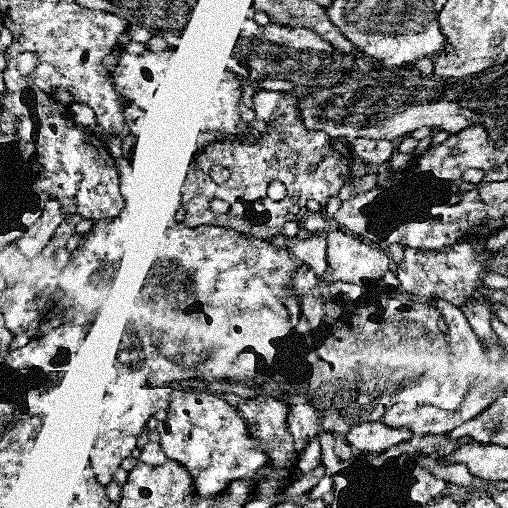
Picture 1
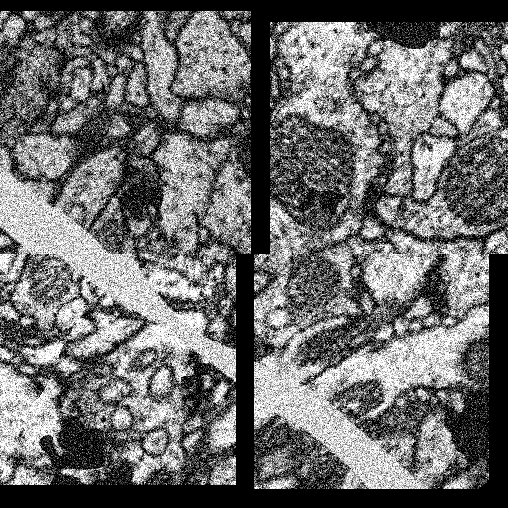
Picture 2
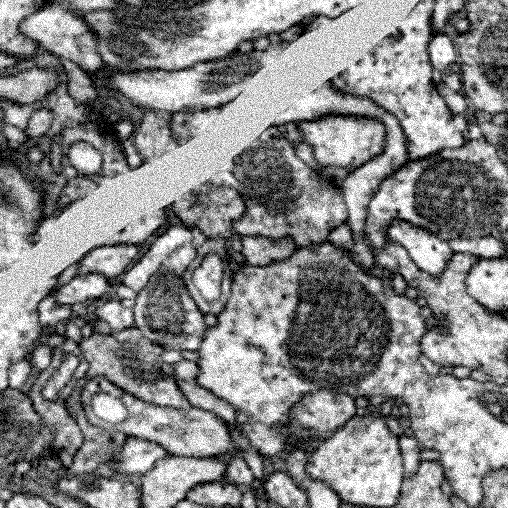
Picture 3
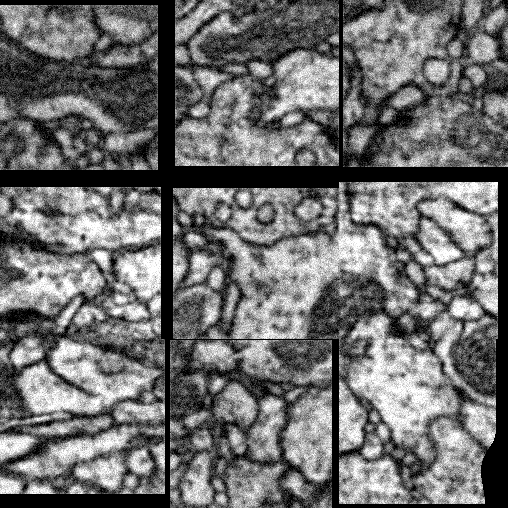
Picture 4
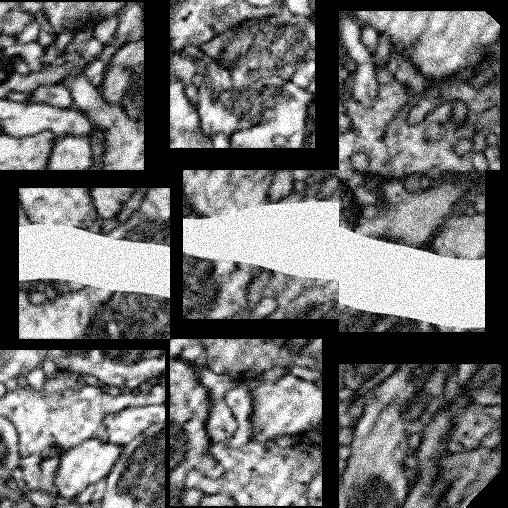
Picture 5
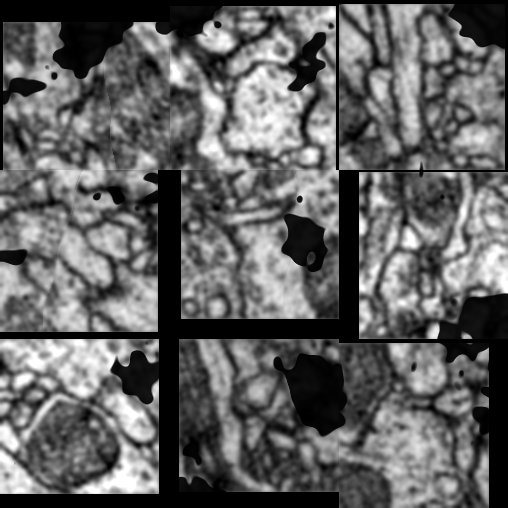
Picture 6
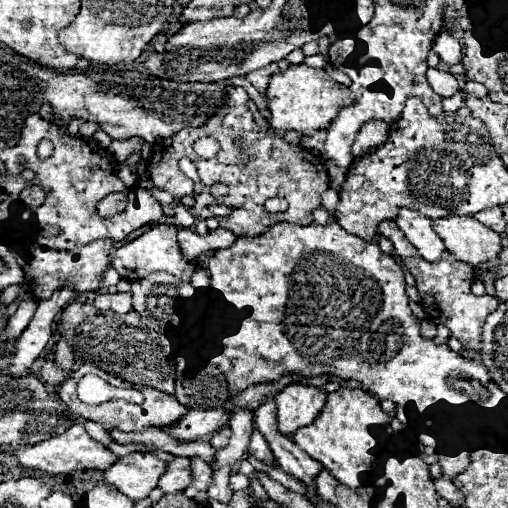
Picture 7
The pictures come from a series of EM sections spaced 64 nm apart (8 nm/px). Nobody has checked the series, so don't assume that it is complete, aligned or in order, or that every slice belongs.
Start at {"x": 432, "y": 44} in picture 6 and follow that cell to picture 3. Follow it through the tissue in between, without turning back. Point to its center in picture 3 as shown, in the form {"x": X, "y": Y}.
{"x": 160, "y": 489}

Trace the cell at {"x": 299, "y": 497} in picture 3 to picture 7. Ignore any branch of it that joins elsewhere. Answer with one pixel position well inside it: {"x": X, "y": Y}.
{"x": 258, "y": 447}

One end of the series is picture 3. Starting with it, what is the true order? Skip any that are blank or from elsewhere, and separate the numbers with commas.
3, 2, 5, 7, 1, 4, 6

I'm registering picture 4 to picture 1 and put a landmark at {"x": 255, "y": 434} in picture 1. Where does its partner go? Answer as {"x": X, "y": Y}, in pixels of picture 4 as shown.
{"x": 285, "y": 426}

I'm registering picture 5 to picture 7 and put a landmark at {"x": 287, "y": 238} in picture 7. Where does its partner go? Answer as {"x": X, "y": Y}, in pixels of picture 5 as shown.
{"x": 234, "y": 295}

